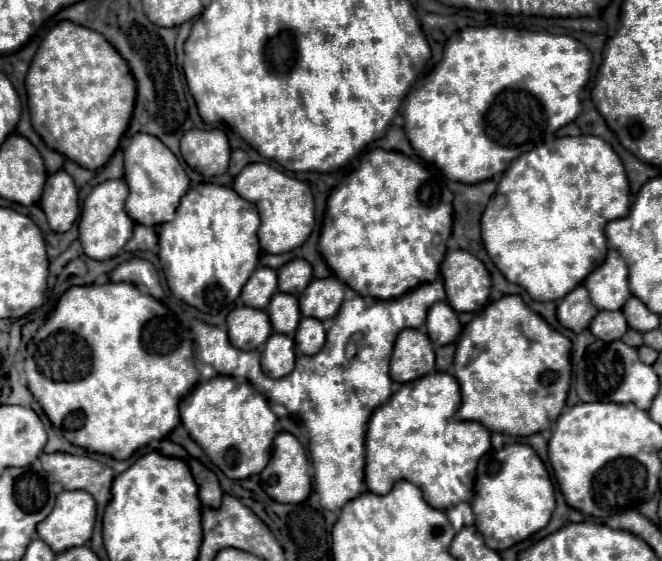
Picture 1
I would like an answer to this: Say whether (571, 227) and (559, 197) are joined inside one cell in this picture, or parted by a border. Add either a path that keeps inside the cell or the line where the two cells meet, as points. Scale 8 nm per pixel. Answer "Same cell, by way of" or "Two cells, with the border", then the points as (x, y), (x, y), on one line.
Same cell, by way of (567, 212)

